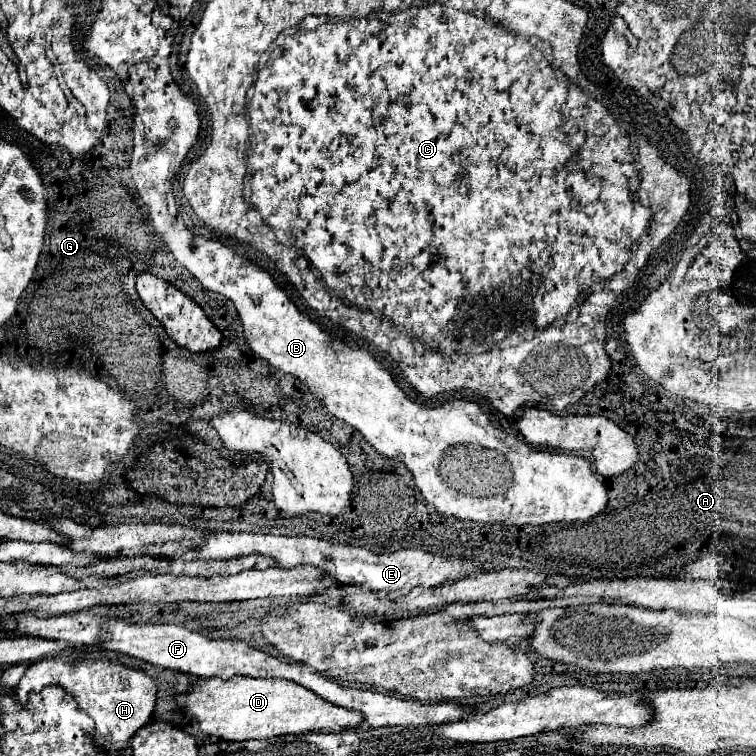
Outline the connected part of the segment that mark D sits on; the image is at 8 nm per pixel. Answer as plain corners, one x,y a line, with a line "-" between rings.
232,676
228,680
222,678
200,678
192,690
186,692
186,702
182,712
190,718
200,722
200,730
208,736
216,736
222,740
264,740
264,738
274,738
280,734
306,734
312,730
320,732
338,732
338,730
348,730
356,728
362,720
362,716
356,710
346,710
340,706
334,706
330,702
324,702
318,694
312,690
292,684
290,680
256,680
256,678
246,678
246,676

